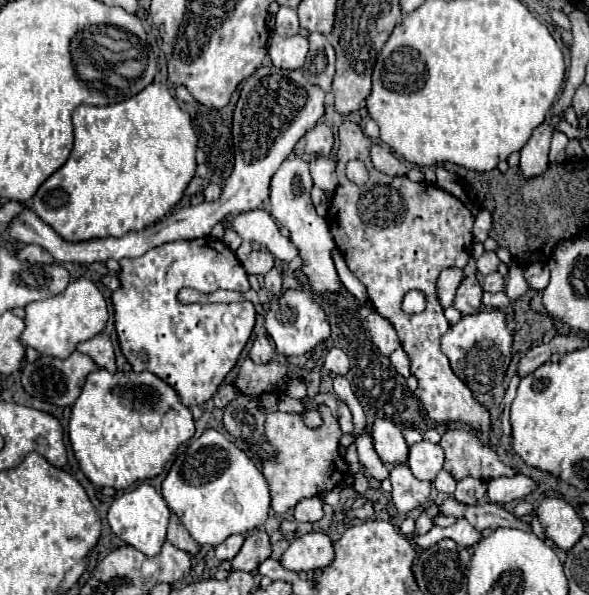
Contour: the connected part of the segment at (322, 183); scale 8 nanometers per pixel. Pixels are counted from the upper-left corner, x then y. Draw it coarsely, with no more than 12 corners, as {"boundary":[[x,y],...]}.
{"boundary":[[329,157],[311,161],[315,187],[335,191],[335,161]]}

